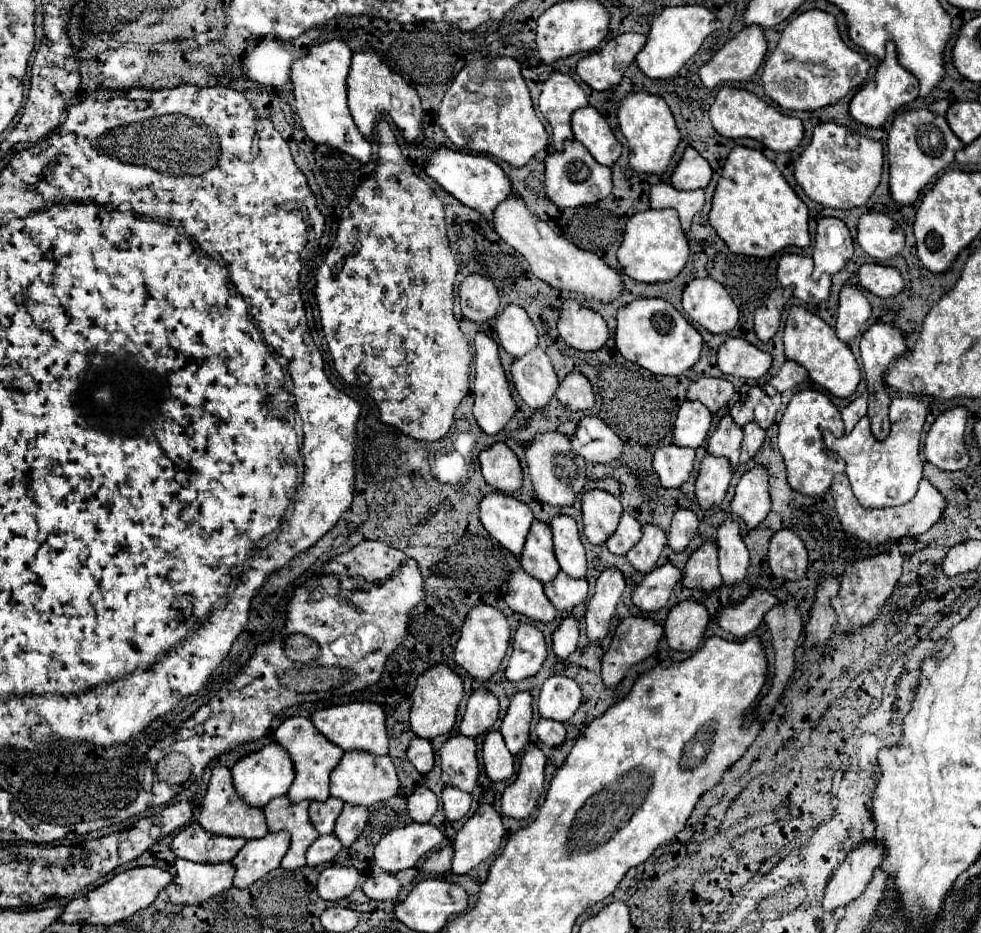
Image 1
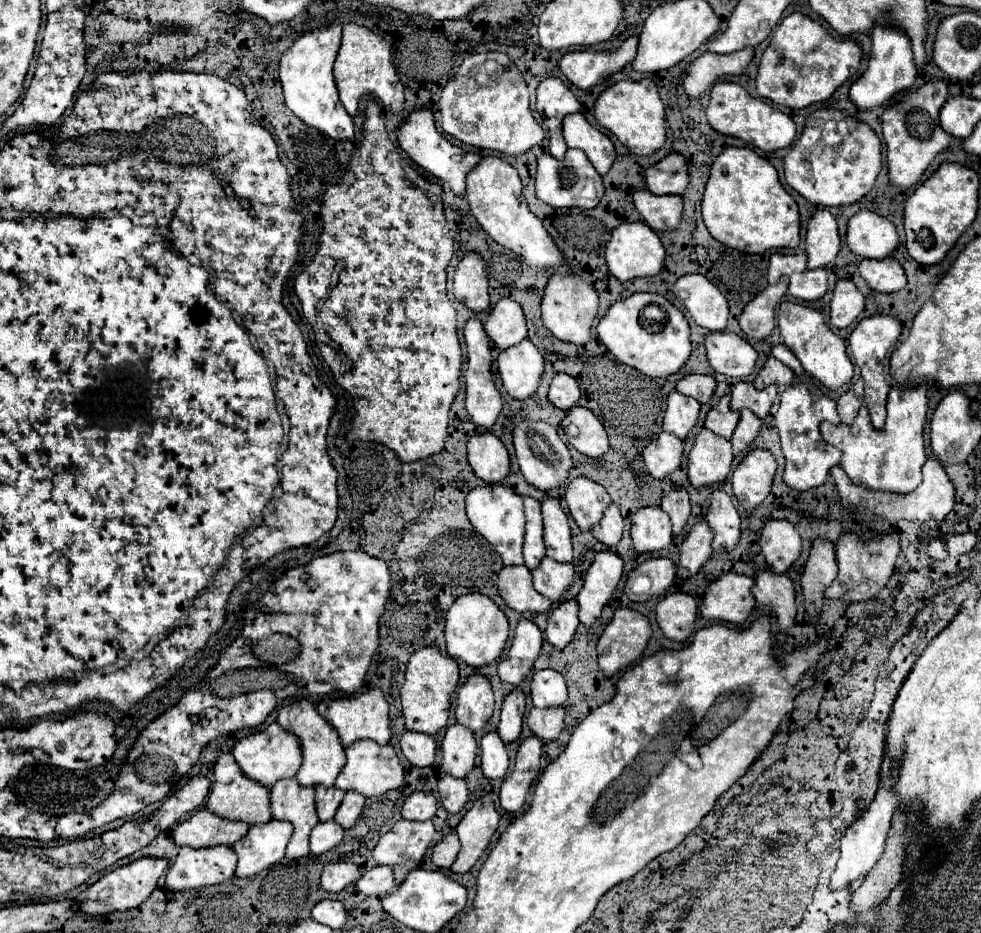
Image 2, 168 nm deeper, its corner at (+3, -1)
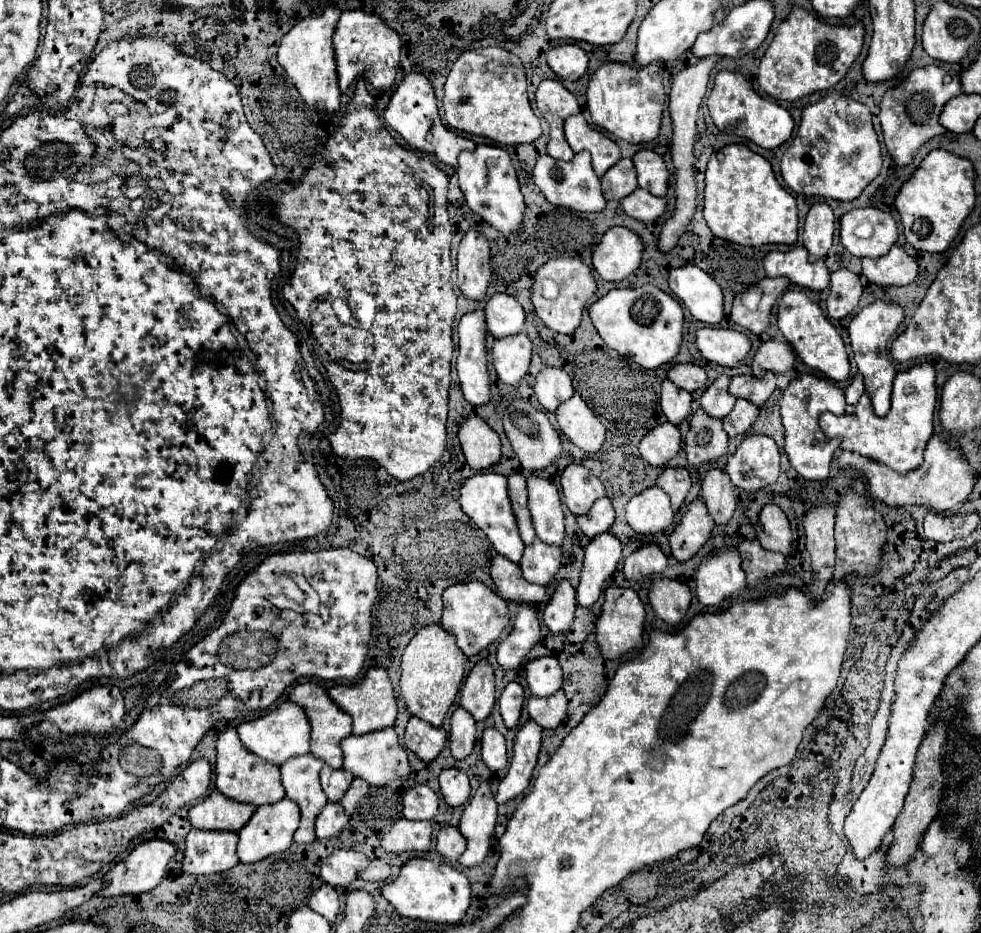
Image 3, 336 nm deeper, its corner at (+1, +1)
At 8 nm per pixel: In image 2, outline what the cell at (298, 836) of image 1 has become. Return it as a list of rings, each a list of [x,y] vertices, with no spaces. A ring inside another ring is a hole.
[[[296,778],[280,780],[280,784],[274,784],[270,790],[270,808],[274,820],[286,820],[294,826],[294,834],[286,848],[286,860],[306,858],[310,854],[308,836],[318,824],[314,810],[314,788],[300,788]]]

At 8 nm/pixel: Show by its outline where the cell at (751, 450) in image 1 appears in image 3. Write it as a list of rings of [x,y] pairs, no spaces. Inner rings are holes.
[[[738,398],[732,412],[722,420],[724,424],[724,430],[728,432],[730,438],[738,436],[738,434],[744,434],[748,432],[748,428],[754,424],[754,420],[758,418],[758,406],[744,400],[744,398]]]

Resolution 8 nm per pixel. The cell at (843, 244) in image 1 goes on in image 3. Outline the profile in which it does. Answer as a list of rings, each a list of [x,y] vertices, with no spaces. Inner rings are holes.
[[[816,202],[808,210],[804,230],[806,232],[802,232],[802,240],[806,244],[808,258],[810,260],[822,258],[830,250],[832,238],[834,238],[834,214],[832,214],[832,208],[826,202]]]

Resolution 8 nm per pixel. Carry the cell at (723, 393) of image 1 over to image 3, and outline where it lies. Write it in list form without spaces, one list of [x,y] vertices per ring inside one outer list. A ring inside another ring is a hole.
[[[674,364],[668,370],[668,380],[686,392],[694,392],[706,384],[706,372],[698,364]]]

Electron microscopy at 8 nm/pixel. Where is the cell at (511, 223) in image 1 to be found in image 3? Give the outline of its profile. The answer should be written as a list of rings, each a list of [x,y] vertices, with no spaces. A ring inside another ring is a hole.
[[[478,144],[472,152],[460,152],[458,156],[458,186],[464,192],[466,204],[482,216],[484,222],[494,226],[502,234],[510,234],[520,228],[524,214],[524,198],[520,194],[516,170],[506,150],[492,144]]]

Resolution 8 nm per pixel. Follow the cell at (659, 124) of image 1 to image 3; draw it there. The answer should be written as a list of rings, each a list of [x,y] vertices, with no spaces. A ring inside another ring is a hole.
[[[606,62],[590,74],[586,90],[586,108],[590,110],[592,122],[614,134],[616,138],[622,138],[632,144],[652,142],[658,136],[664,100],[666,94],[658,62],[652,62],[648,66]]]

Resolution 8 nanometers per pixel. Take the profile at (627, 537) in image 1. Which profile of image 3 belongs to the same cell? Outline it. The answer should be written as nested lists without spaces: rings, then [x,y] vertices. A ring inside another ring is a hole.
[[[600,498],[598,502],[594,502],[594,506],[590,508],[588,514],[576,516],[576,524],[582,530],[582,534],[588,538],[594,538],[596,534],[610,530],[614,524],[612,502],[608,498]]]

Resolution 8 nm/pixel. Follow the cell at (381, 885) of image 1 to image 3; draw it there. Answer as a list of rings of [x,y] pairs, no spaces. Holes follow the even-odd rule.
[[[376,858],[372,860],[366,870],[360,872],[362,880],[378,880],[378,882],[386,882],[390,878],[390,866],[384,858]]]

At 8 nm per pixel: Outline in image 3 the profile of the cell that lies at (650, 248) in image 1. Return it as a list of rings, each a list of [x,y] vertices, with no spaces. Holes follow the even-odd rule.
[[[614,226],[606,230],[602,240],[596,244],[592,264],[604,280],[622,282],[640,266],[642,250],[644,246],[632,230]]]

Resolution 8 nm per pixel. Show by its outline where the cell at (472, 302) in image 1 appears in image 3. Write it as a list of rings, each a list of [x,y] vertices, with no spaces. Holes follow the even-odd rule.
[[[468,230],[458,244],[458,286],[472,298],[482,300],[490,282],[490,244],[478,230]]]

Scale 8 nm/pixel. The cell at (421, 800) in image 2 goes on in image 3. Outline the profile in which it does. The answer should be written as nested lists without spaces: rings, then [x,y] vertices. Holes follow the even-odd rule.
[[[414,786],[404,794],[402,814],[410,820],[432,820],[438,812],[438,796],[428,786]]]

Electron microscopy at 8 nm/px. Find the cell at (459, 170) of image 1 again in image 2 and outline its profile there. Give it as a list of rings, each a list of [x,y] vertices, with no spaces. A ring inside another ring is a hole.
[[[416,110],[416,112],[412,112],[412,114],[406,118],[406,122],[398,128],[398,142],[400,142],[400,148],[402,148],[420,168],[424,168],[430,176],[448,182],[450,190],[452,190],[456,196],[464,196],[464,194],[466,194],[466,176],[468,176],[468,172],[470,172],[472,168],[476,168],[478,162],[482,160],[480,154],[464,152],[460,146],[450,144],[450,142],[436,130],[434,116],[432,116],[430,110]]]

